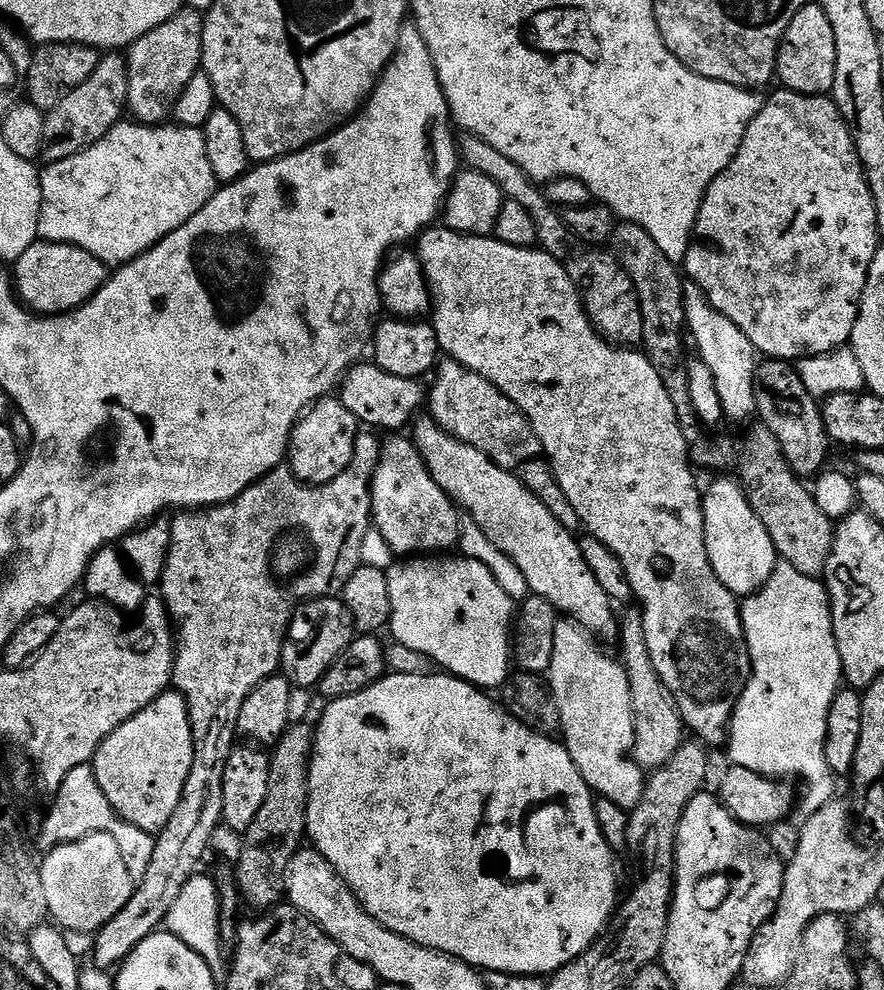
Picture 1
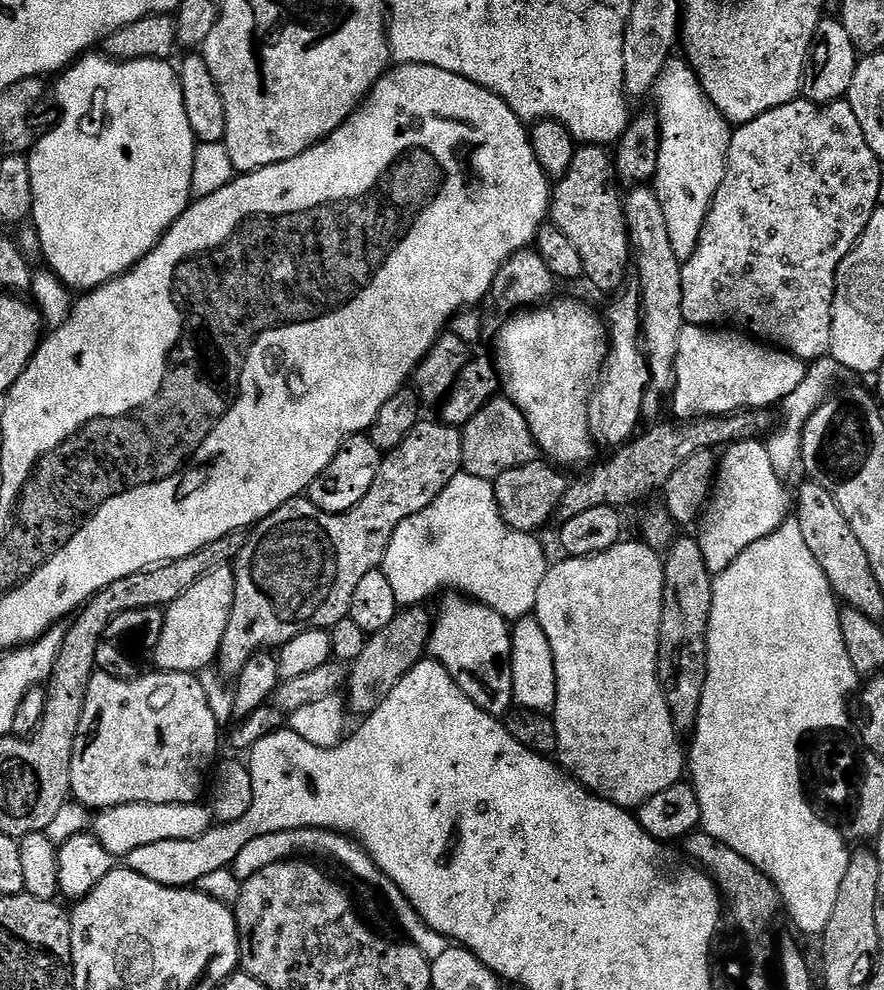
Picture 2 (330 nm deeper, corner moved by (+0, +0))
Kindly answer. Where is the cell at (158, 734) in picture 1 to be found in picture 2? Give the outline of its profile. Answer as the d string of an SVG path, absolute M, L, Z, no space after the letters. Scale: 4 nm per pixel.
M97 670L88 683L86 706L82 706L82 722L78 722L78 738L74 738L74 750L70 762L72 796L89 810L117 808L123 804L195 804L201 799L200 795L202 797L205 795L210 773L217 763L216 751L220 748L220 732L222 732L222 725L217 722L214 710L210 710L210 702L206 698L206 690L202 686L199 675L190 672L152 670L149 676L140 674L135 679L119 680Z

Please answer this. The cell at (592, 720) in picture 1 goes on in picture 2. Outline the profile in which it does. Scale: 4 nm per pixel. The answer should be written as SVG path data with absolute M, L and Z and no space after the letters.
M639 539L627 540L615 544L602 554L568 556L561 564L553 563L546 578L542 578L542 586L538 586L538 602L534 615L545 631L546 638L549 639L550 648L553 650L554 670L557 672L557 702L551 713L558 734L555 759L572 779L584 785L596 796L601 796L609 805L617 804L620 808L628 808L624 810L636 810L650 798L654 798L654 794L662 794L662 790L670 790L670 786L679 784L685 779L686 748L685 745L684 748L680 745L682 736L670 714L670 706L666 702L658 678L658 638L664 605L664 560L661 553L649 544Z

